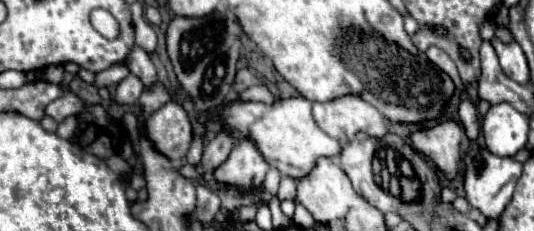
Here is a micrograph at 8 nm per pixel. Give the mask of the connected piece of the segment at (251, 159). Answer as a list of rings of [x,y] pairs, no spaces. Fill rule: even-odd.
[[[240,138],[230,156],[214,170],[216,180],[234,184],[240,192],[252,192],[262,188],[268,162],[252,142],[252,138]]]

